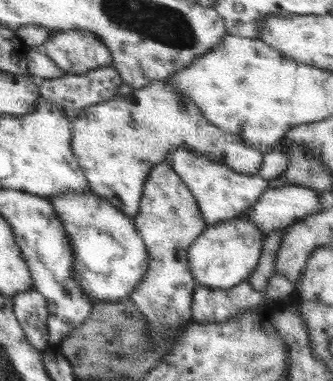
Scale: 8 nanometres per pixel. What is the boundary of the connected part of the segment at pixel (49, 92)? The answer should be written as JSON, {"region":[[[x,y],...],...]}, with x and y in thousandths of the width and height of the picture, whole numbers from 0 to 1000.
{"region":[[[336,173],[288,178],[249,194],[198,192],[192,202],[117,210],[117,252],[180,276],[216,320],[252,281],[339,260],[366,220]]]}

